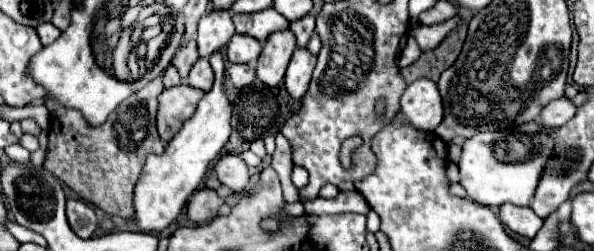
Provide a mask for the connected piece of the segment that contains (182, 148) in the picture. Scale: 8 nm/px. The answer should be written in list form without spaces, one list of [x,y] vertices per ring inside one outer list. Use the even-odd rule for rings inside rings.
[[[215,52],[211,58],[211,68],[215,72],[213,88],[199,100],[195,114],[183,122],[181,130],[169,140],[165,152],[161,156],[149,156],[141,178],[135,186],[135,218],[133,222],[139,226],[141,232],[161,232],[165,230],[183,210],[187,198],[199,188],[209,162],[219,156],[223,146],[231,134],[231,104],[225,96],[223,78],[225,78],[225,64],[223,56]]]

